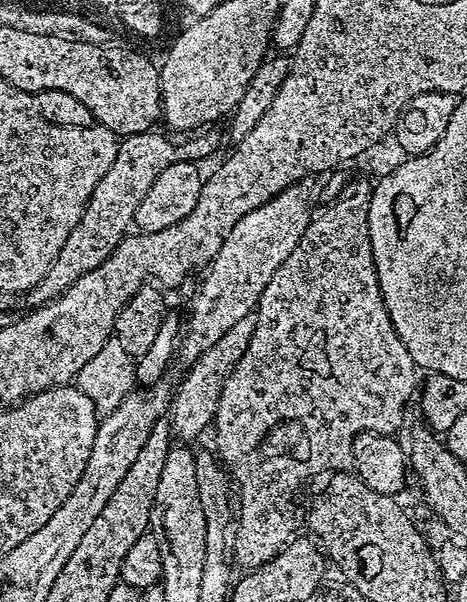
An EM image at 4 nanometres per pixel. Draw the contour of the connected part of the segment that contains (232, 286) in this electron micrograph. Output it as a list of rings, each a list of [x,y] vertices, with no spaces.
[[[305,180],[286,187],[264,206],[244,214],[244,218],[228,230],[216,258],[205,269],[206,277],[198,293],[190,302],[190,317],[185,317],[186,329],[176,352],[176,360],[182,366],[195,364],[200,354],[210,349],[226,331],[232,330],[240,318],[251,315],[257,309],[264,286],[272,282],[272,274],[280,270],[284,258],[296,250],[296,242],[300,242],[300,238],[304,238],[304,230],[308,230],[310,217],[314,214],[309,184]]]

